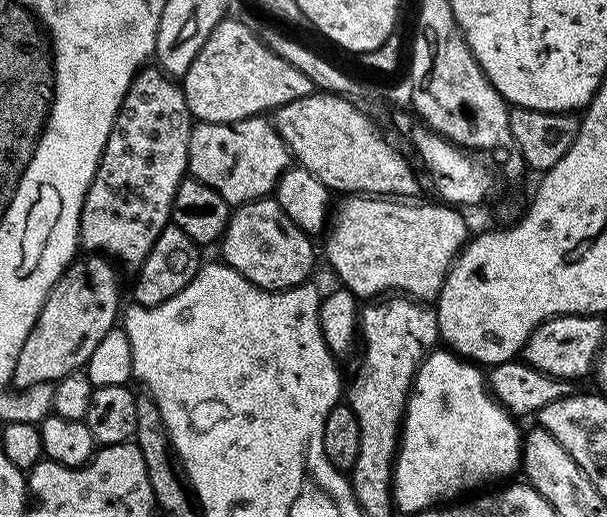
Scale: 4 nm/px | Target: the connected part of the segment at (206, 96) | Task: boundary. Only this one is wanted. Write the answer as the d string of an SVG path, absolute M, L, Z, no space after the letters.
M231 18L222 19L218 26L214 26L210 38L206 38L194 62L190 62L190 70L186 70L182 78L182 87L190 114L205 124L233 124L251 116L268 114L284 104L294 102L303 96L310 96L314 91L310 78L306 78L302 70L294 70L290 62L278 58L278 54L267 48L257 33L256 36L252 33L250 25Z

